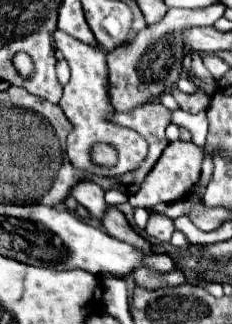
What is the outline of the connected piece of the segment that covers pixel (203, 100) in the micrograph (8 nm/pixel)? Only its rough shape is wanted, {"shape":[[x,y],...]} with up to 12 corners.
{"shape":[[179,89],[171,95],[179,107],[191,115],[209,107],[207,95],[187,95]]}

